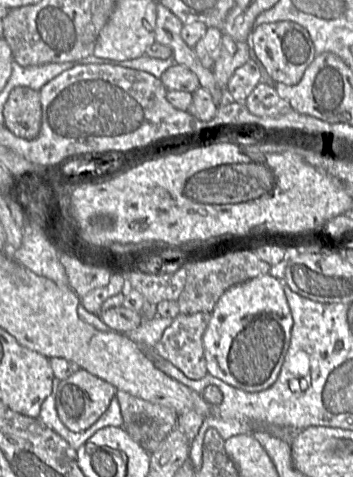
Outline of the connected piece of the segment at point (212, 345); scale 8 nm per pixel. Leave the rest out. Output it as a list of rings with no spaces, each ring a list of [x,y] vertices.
[[[266,274],[231,286],[219,298],[203,335],[208,373],[245,392],[268,389],[279,376],[292,327],[282,281]]]

